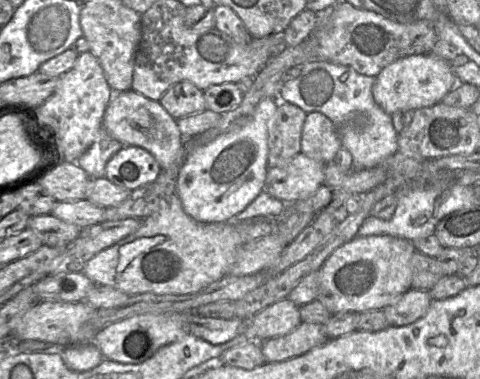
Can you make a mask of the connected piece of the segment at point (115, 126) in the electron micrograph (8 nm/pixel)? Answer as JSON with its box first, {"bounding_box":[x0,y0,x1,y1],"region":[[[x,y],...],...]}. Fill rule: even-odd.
{"bounding_box":[103,89,184,170],"region":[[[132,89],[114,92],[104,114],[103,127],[111,137],[125,146],[137,146],[147,150],[162,170],[173,163],[184,143],[177,121],[168,114],[159,101],[151,100]]]}

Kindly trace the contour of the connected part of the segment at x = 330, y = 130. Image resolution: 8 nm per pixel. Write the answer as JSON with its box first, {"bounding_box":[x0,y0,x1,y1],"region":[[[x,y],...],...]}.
{"bounding_box":[301,112,341,165],"region":[[[320,112],[306,115],[301,135],[301,153],[326,165],[334,161],[341,147],[338,128],[329,118]]]}

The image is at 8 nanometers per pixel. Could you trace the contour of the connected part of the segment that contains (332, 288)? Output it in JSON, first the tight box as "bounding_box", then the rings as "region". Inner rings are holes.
{"bounding_box":[317,235,413,314],"region":[[[391,235],[356,236],[336,248],[319,272],[317,299],[333,314],[383,309],[412,288],[413,243]]]}

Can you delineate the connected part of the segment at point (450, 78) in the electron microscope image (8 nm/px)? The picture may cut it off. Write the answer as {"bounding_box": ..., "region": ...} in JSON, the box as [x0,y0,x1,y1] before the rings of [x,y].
{"bounding_box":[372,53,458,114],"region":[[[432,53],[414,54],[389,64],[375,77],[372,95],[375,102],[388,114],[398,110],[417,110],[441,103],[458,80],[448,63]]]}

